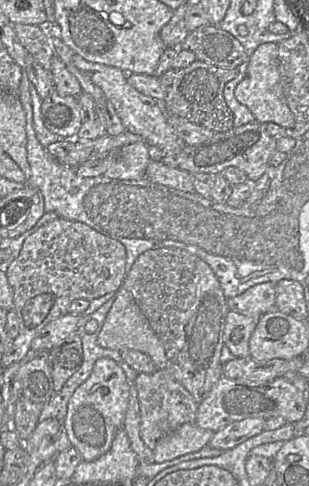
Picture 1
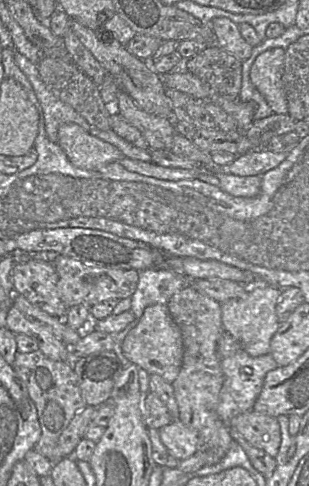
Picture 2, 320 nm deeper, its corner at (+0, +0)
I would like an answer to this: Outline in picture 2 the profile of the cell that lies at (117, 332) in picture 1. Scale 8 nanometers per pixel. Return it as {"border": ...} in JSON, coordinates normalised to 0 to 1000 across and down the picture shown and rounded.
{"border":[[[537,628],[476,630],[447,667],[408,689],[395,704],[401,733],[482,770],[511,770],[557,790],[573,778],[592,741],[592,695]]]}

